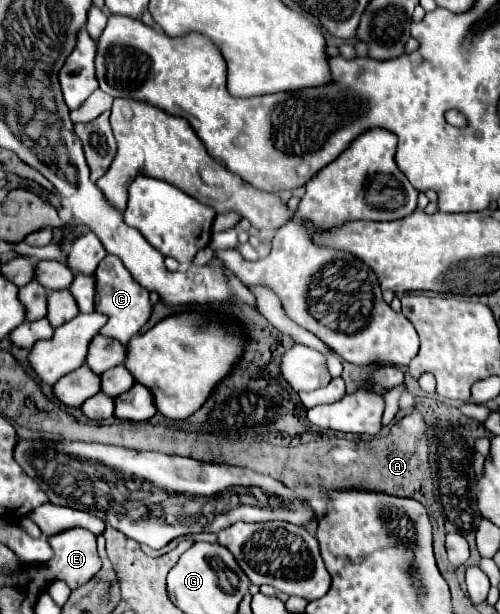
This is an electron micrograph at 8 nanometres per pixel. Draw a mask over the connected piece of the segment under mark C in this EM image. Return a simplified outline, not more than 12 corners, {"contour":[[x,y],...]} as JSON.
{"contour":[[115,255],[95,271],[99,333],[123,345],[151,315],[149,293]]}

